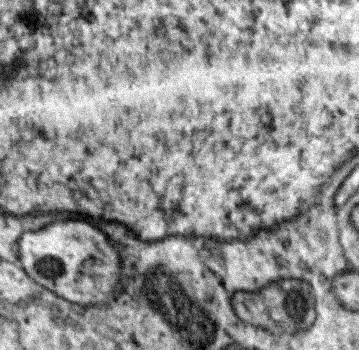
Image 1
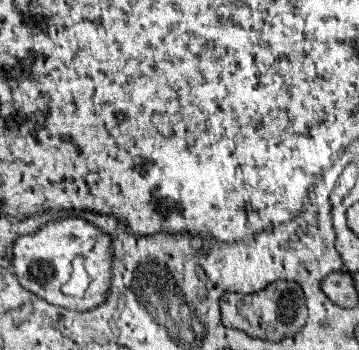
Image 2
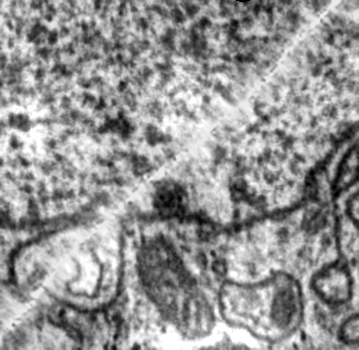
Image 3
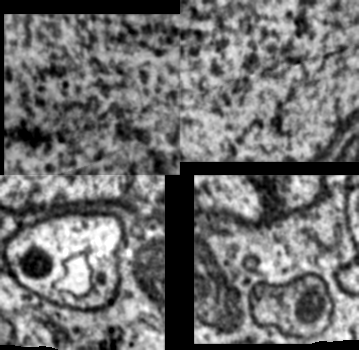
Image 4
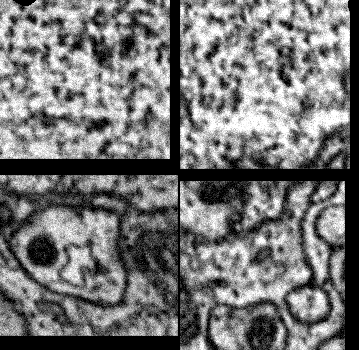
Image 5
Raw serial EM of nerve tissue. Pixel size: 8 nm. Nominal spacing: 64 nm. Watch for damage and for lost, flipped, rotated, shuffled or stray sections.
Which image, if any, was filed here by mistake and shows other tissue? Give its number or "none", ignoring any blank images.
none

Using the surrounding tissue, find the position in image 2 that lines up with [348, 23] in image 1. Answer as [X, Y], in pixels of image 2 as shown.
[356, 20]

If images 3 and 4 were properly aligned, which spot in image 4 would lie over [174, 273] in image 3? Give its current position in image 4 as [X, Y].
[202, 272]

